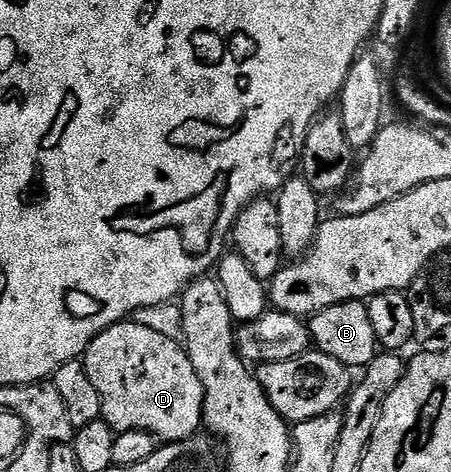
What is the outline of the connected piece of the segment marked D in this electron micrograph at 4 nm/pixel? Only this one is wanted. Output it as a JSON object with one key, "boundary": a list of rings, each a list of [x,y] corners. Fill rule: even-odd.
{"boundary":[[[133,320],[115,322],[88,345],[88,353],[82,361],[86,376],[90,376],[90,381],[94,383],[94,389],[102,400],[101,419],[110,424],[112,430],[141,430],[167,444],[193,438],[201,429],[204,421],[202,380],[198,380],[198,372],[194,372],[194,364],[190,364],[188,351],[179,341],[167,339],[161,333]]]}

